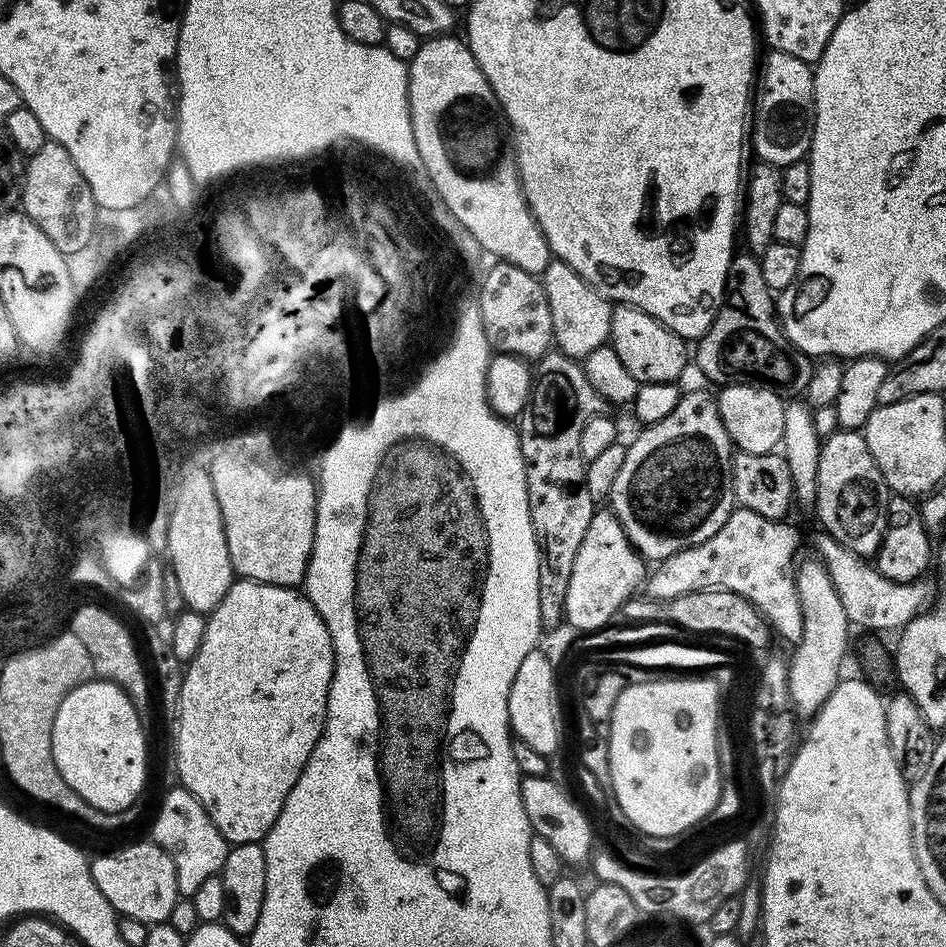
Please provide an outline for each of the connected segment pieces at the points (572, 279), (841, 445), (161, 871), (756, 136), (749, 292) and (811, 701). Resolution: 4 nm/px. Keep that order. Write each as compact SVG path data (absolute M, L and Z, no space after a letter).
M553 259L542 273L543 286L553 312L553 334L555 347L573 358L583 358L590 350L598 350L610 337L613 301L594 290L566 262Z
M837 430L823 437L814 512L820 515L820 524L827 535L854 554L875 557L890 523L889 499L888 483L878 470L878 462L874 462L874 454L870 454L870 446L866 446L863 431Z
M132 844L121 852L100 856L91 861L92 877L98 890L110 902L112 911L120 916L138 918L138 922L149 926L165 923L174 910L178 899L174 862L157 844Z
M775 50L769 51L767 53L769 56L765 58L763 57L762 60L762 71L759 73L758 76L758 88L760 91L760 88L764 93L761 94L760 96L760 101L757 102L755 101L754 104L754 120L756 116L756 125L753 126L751 125L750 128L750 144L752 147L752 144L754 147L756 147L756 152L761 161L766 164L775 164L777 168L779 169L784 169L785 166L788 164L793 164L794 162L798 162L799 160L805 159L807 157L811 146L812 146L812 128L816 124L816 94L814 91L814 68L813 65L808 64L803 60L802 58L794 58L794 54L786 54L785 52L778 52Z
M733 255L724 287L724 302L708 333L701 336L695 345L694 364L716 386L758 384L781 394L807 393L814 367L813 357L789 347L778 319L778 304L774 293L766 286L766 278L762 278L760 261L755 255L743 255Z
M819 558L803 560L795 565L794 571L804 625L800 631L800 641L791 649L792 660L787 661L788 693L793 709L801 717L811 718L823 706L826 698L830 698L842 679L840 663L843 662L844 651L848 648L850 625L846 606L842 606L842 598L838 598L838 590L834 590L834 582L824 561Z

